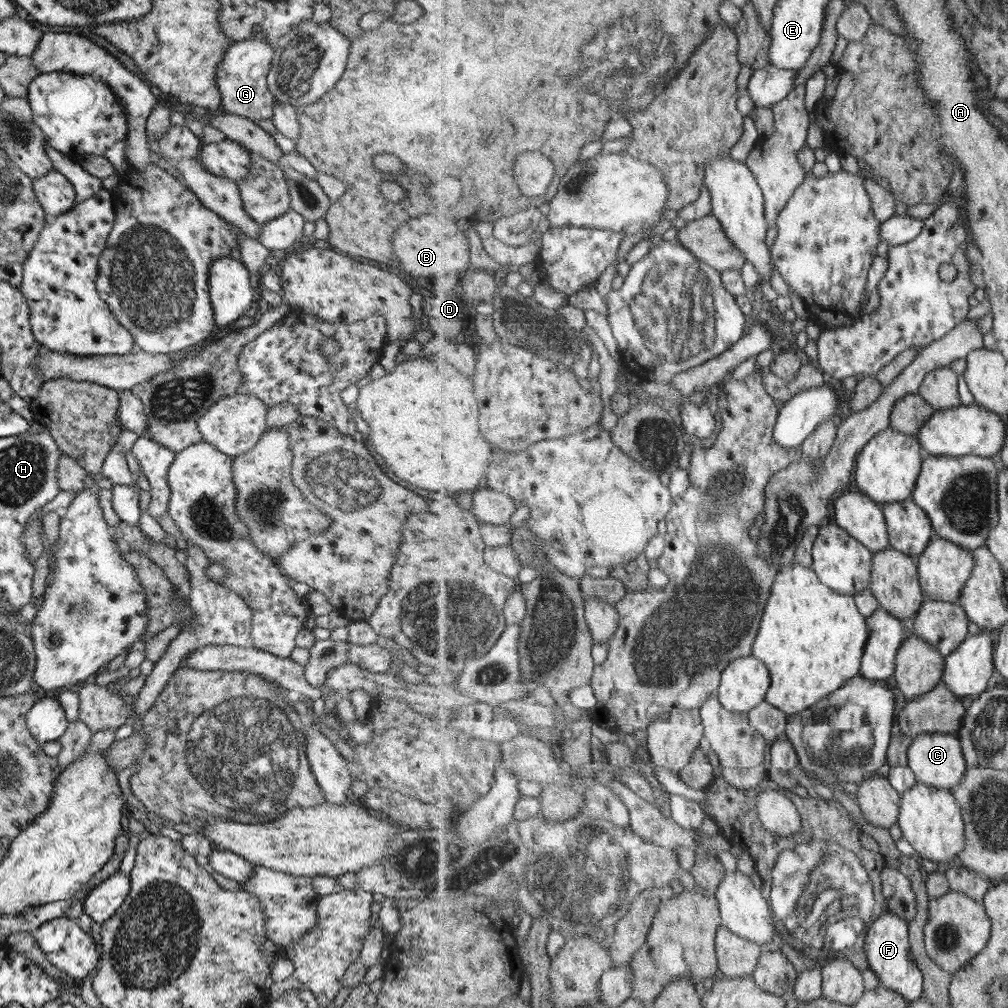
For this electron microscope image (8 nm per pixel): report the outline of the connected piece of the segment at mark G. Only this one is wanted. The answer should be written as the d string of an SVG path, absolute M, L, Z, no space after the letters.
M255 33L245 40L229 44L221 62L217 65L215 82L221 98L221 110L251 121L272 116L273 95L266 85L266 74L273 56L273 42L268 42L263 33Z

